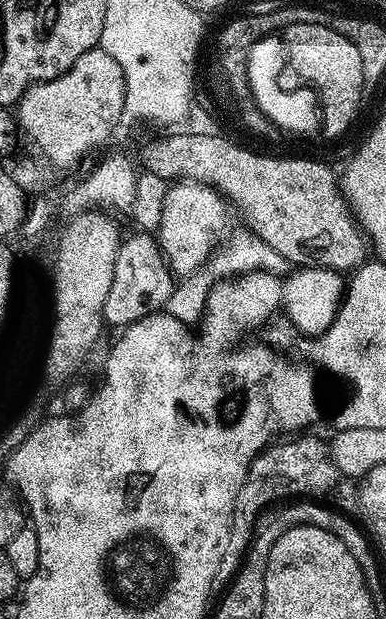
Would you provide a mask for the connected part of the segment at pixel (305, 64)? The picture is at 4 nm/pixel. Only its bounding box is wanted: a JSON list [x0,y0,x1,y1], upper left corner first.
[281,23,365,137]

